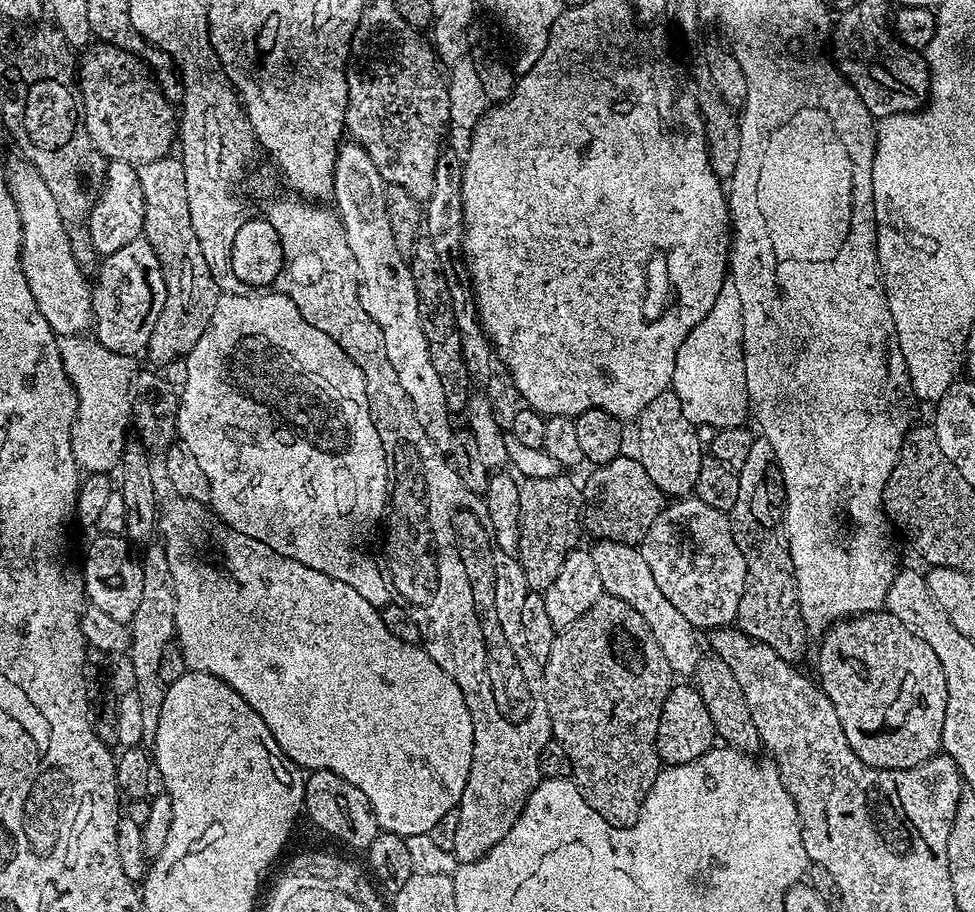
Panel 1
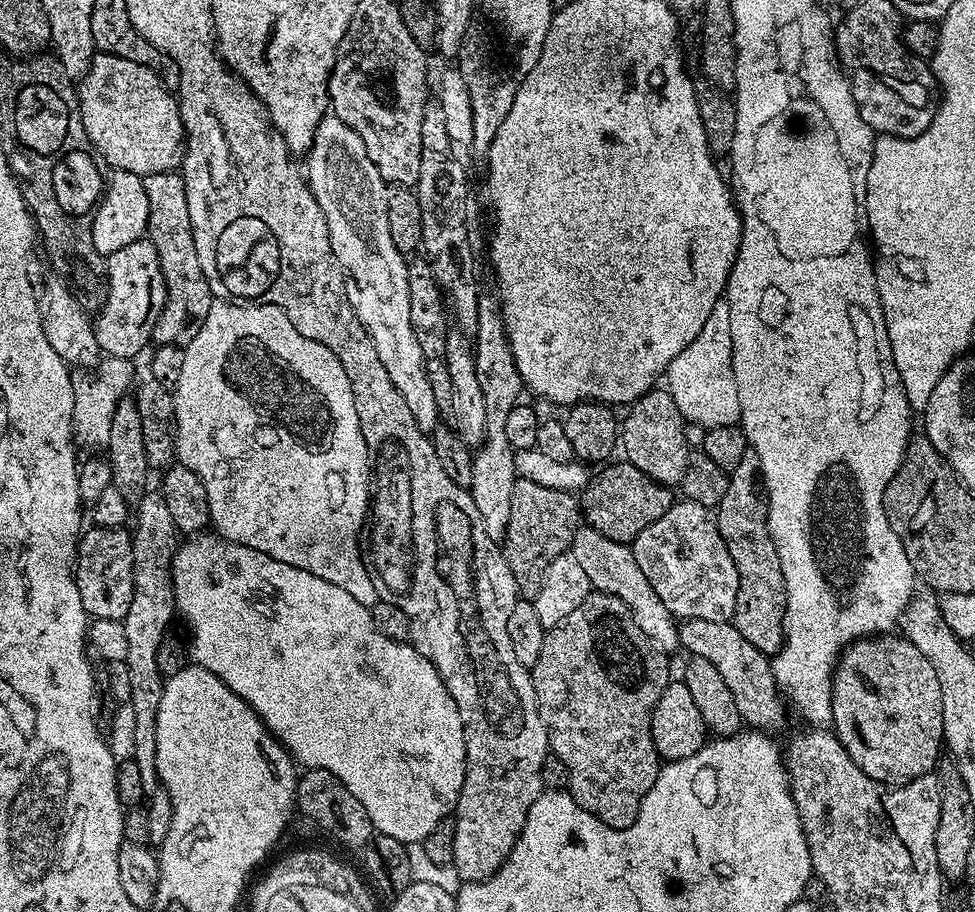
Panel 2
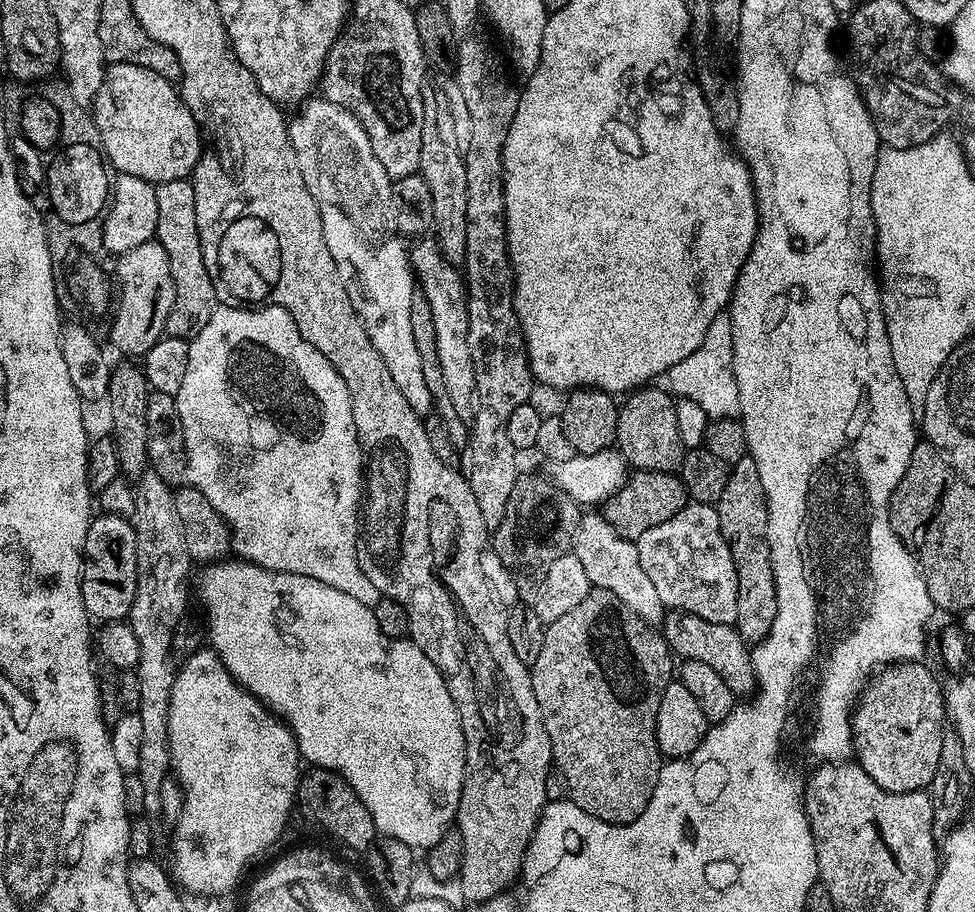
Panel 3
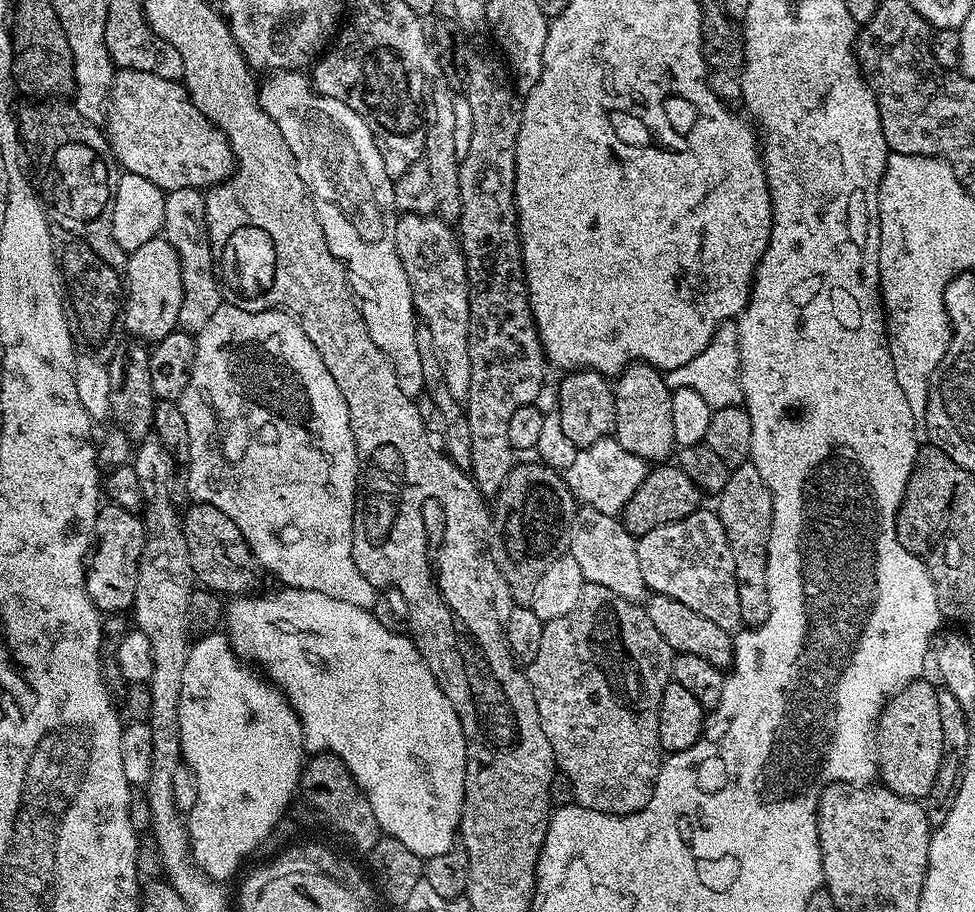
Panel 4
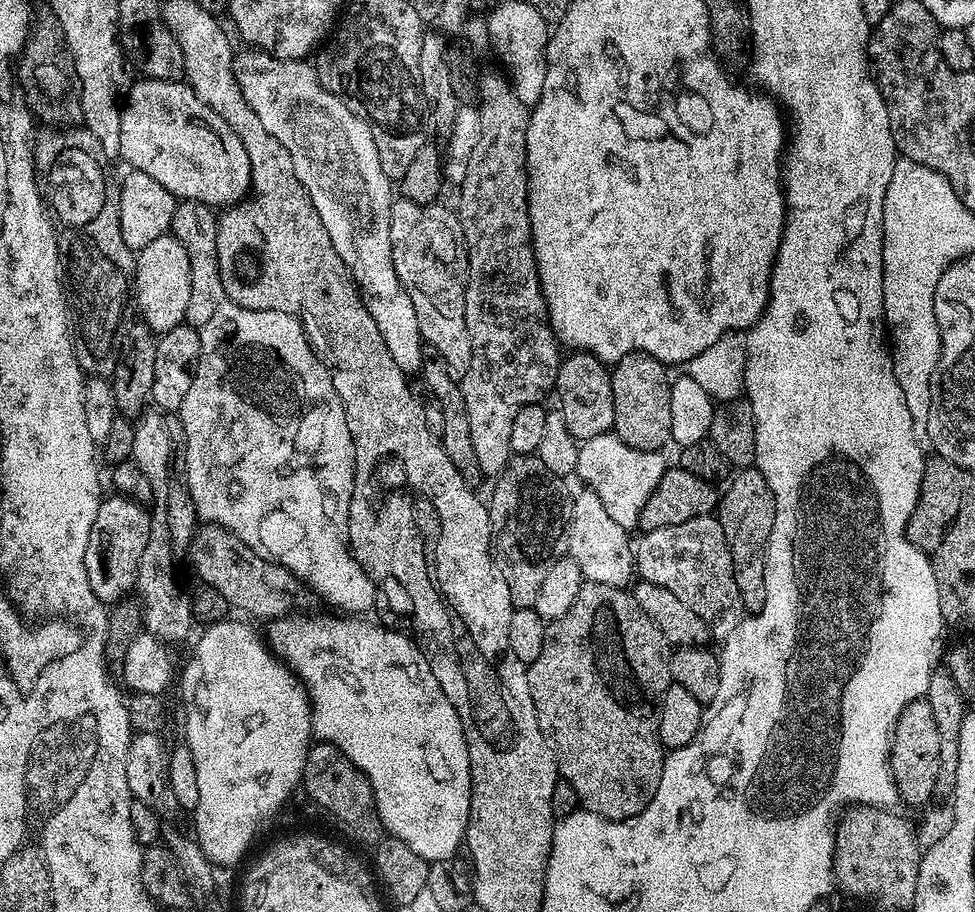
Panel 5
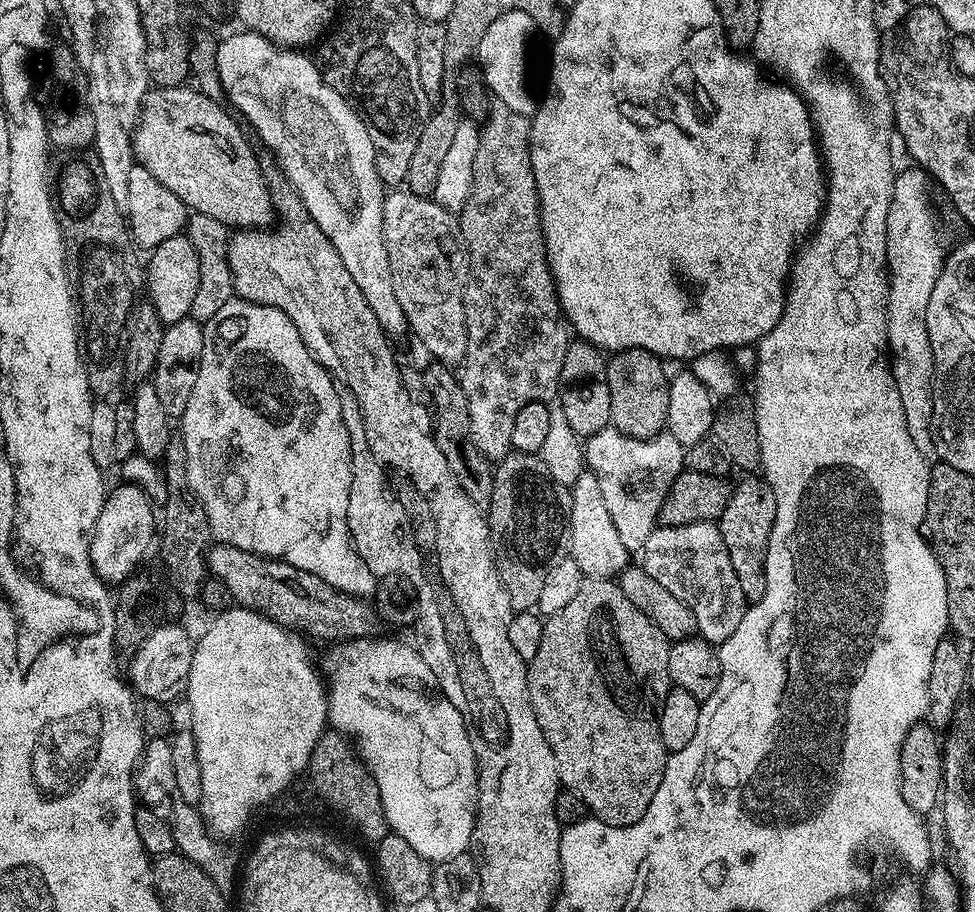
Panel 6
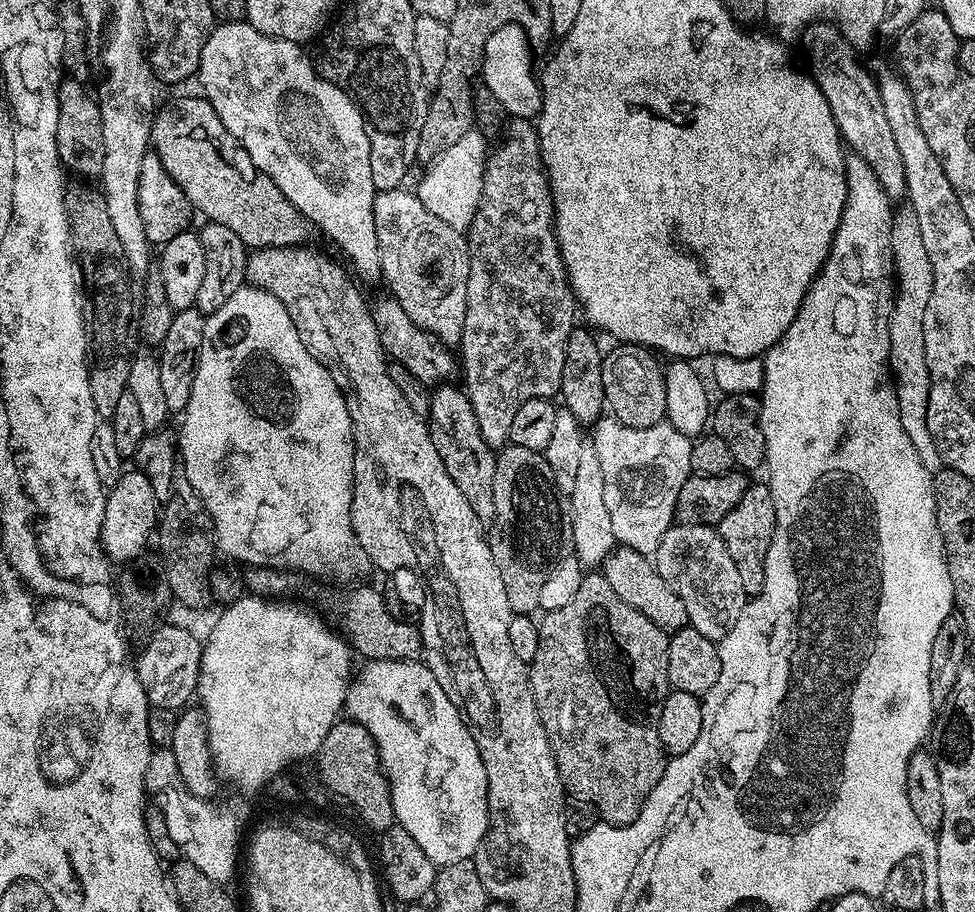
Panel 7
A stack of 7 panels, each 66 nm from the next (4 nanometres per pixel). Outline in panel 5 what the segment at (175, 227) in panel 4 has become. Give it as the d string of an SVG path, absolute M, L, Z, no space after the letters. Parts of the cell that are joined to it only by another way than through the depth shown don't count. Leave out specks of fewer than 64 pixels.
M193 200L179 201L174 210L171 235L186 246L186 254L190 256L190 306L186 306L184 323L189 329L199 330L214 318L223 304L226 303L222 274L218 266L218 216L213 209L202 202Z

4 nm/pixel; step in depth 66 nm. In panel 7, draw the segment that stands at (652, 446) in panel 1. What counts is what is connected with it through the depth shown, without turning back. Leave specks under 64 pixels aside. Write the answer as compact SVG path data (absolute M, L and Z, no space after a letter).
M617 343L604 352L602 390L607 411L618 422L631 428L645 428L661 423L667 417L665 369L641 344Z

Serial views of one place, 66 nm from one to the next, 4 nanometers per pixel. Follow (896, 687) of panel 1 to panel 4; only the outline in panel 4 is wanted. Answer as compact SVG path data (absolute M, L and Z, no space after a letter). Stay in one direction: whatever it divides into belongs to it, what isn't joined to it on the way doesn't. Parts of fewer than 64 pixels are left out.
M924 678L914 680L889 699L876 722L874 741L879 783L894 794L917 802L930 794L945 749L937 689L926 681Z

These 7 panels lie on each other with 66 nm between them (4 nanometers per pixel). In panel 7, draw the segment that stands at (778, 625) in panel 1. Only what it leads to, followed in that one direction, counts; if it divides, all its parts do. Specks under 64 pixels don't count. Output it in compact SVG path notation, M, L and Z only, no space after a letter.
M749 483L746 494L742 494L742 502L722 518L718 531L726 550L730 550L730 558L734 558L734 566L738 566L738 578L742 578L742 590L745 597L751 598L762 590L764 581L764 559L766 550L770 550L770 542L774 538L774 494L770 494L767 483Z

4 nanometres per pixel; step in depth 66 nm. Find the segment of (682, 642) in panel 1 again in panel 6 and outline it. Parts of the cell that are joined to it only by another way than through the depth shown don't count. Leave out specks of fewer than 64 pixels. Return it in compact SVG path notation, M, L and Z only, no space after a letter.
M585 471L578 474L578 482L570 486L572 501L566 504L566 531L570 541L570 559L578 562L585 578L619 577L620 573L630 564L630 553L626 546L622 546L622 537L614 526L614 518L610 518L610 509L606 506L604 495L598 478Z

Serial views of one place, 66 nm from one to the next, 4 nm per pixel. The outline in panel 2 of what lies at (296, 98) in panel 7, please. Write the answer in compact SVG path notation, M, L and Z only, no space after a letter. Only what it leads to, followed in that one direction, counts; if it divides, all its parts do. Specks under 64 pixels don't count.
M334 114L325 115L316 127L306 159L306 179L318 206L322 206L332 252L336 256L336 263L343 268L351 284L348 288L348 301L374 342L374 350L378 350L378 358L382 358L382 366L386 366L386 374L390 374L390 382L394 382L398 394L406 398L406 406L410 406L410 414L414 416L418 430L432 434L440 420L440 411L438 402L434 402L434 390L424 368L422 346L418 346L414 338L414 326L410 318L409 261L404 260L405 253L396 245L390 234L390 218L386 210L389 185L382 178L382 174L378 174L378 166L370 162L366 146L362 146L362 138L358 138L355 130L346 126L346 122L342 122Z

